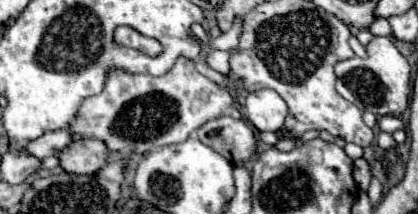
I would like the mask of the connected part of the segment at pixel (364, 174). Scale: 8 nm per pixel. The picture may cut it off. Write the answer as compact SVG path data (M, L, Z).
M364 158L354 160L353 178L360 190L364 190L364 192L368 190L368 184L370 184L372 174L370 174L370 164Z

